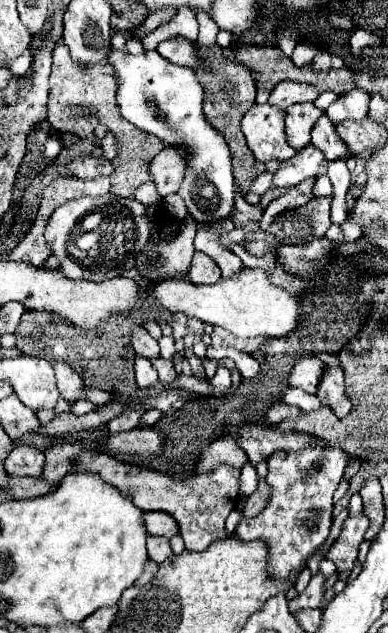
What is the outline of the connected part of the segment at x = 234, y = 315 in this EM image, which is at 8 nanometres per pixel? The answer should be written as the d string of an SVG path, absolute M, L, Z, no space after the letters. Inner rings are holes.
M242 269L236 279L222 279L214 285L194 285L180 279L166 279L150 285L150 299L154 305L170 311L196 317L202 323L218 325L236 337L284 337L296 329L302 313L300 299L282 287L276 287L262 269Z

